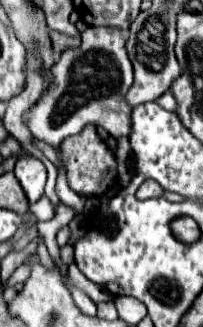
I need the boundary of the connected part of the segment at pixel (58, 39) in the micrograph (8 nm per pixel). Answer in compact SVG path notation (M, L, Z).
M50 31L50 37L52 37L52 47L54 47L56 57L58 57L62 51L66 51L68 47L78 47L78 45L80 45L80 39L72 39L72 37L62 35L62 33L58 33L58 31Z

